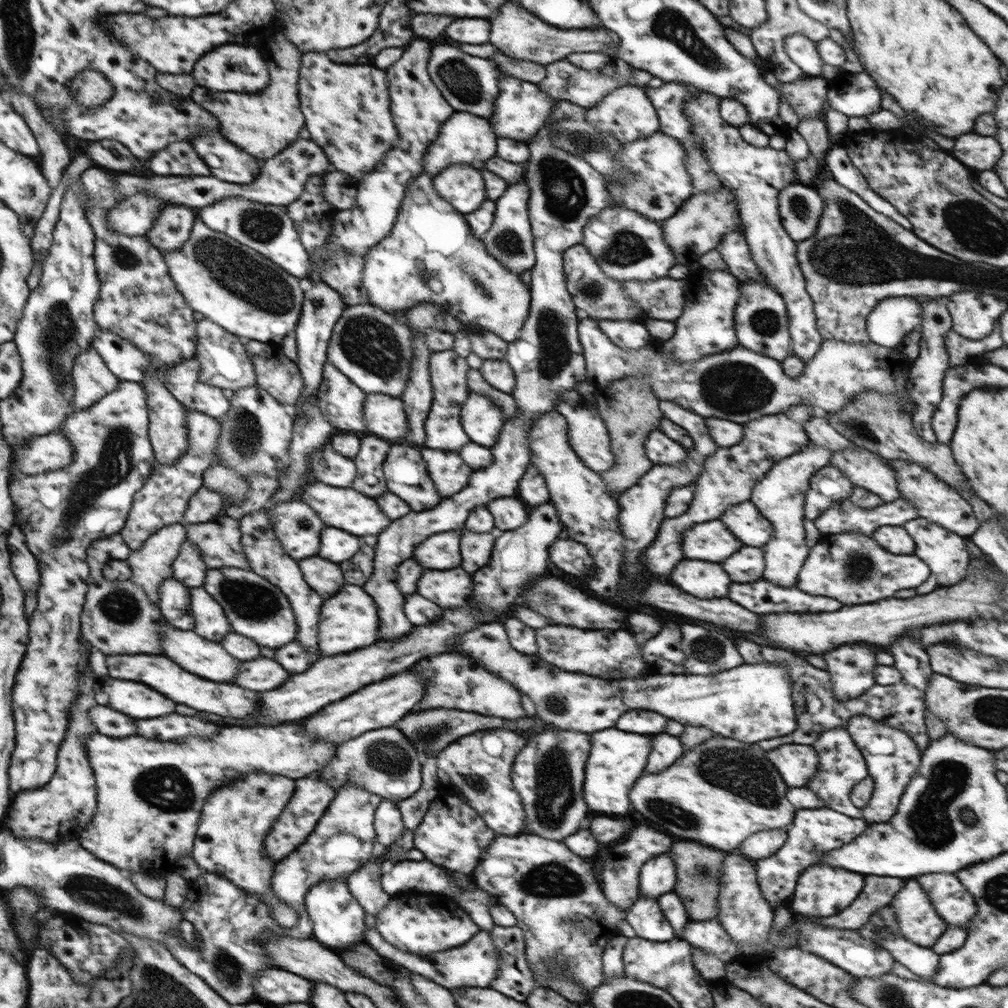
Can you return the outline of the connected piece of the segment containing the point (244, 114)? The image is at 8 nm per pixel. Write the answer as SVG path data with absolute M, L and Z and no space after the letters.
M282 30L266 38L260 41L259 46L270 76L270 83L266 89L251 94L218 92L196 86L190 97L219 119L225 139L230 138L232 144L262 162L280 154L288 145L299 139L300 130L305 127L305 118L300 110L298 98L303 53L285 37Z

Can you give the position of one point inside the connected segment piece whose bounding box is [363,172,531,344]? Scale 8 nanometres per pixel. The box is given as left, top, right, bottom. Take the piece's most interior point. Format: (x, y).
(431, 255)

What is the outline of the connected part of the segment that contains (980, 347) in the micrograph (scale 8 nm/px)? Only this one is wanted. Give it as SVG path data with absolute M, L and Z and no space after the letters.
M997 320L994 322L994 330L990 336L985 336L980 340L970 340L951 330L946 333L944 344L949 355L949 366L956 367L966 364L977 355L1002 348L1004 340L1000 338L1000 323Z

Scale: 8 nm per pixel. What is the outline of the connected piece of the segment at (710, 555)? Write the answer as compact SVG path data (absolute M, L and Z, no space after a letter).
M720 520L699 522L682 533L682 550L690 560L722 562L742 546L744 543L728 532Z

